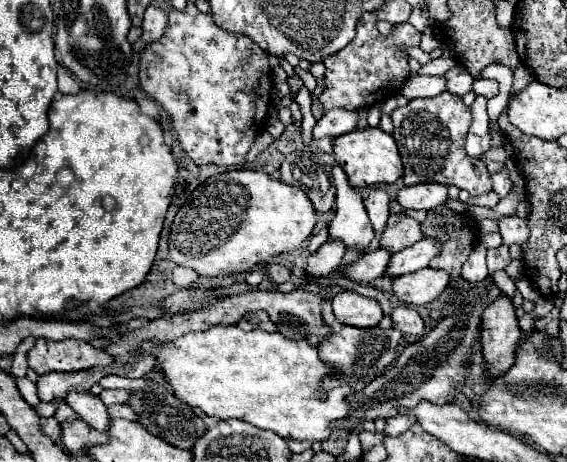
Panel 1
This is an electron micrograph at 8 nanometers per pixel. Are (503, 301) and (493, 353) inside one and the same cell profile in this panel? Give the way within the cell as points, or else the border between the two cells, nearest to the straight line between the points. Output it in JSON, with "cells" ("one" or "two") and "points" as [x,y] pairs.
{"cells":"one","points":[[494,352]]}

